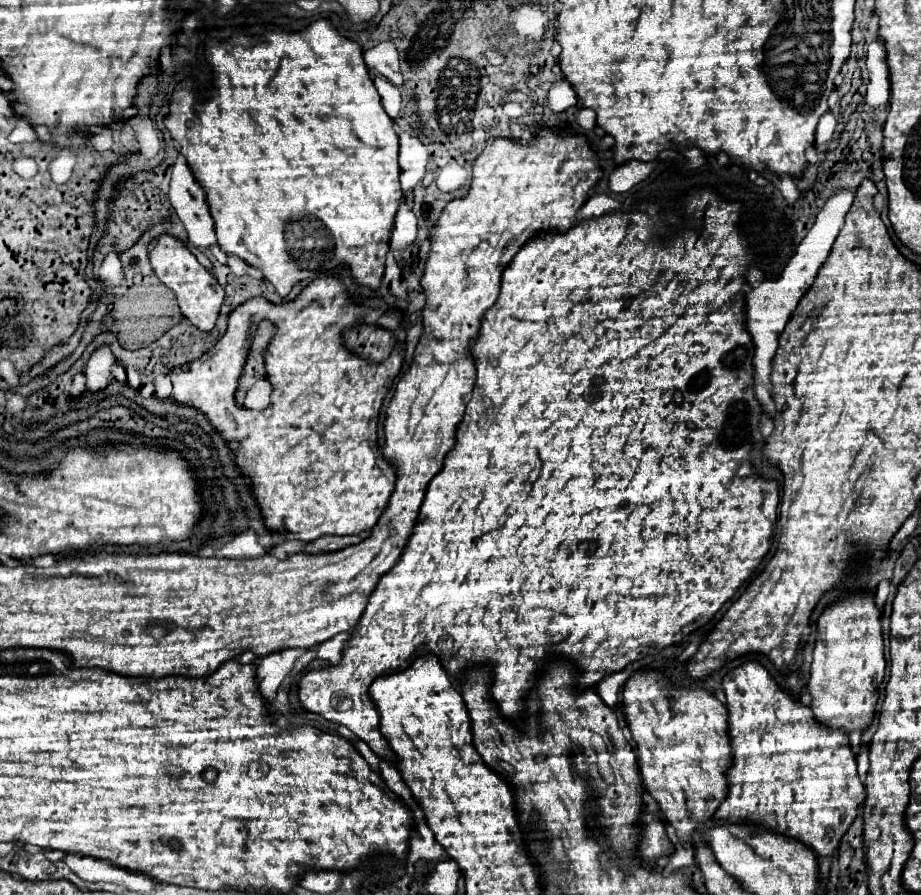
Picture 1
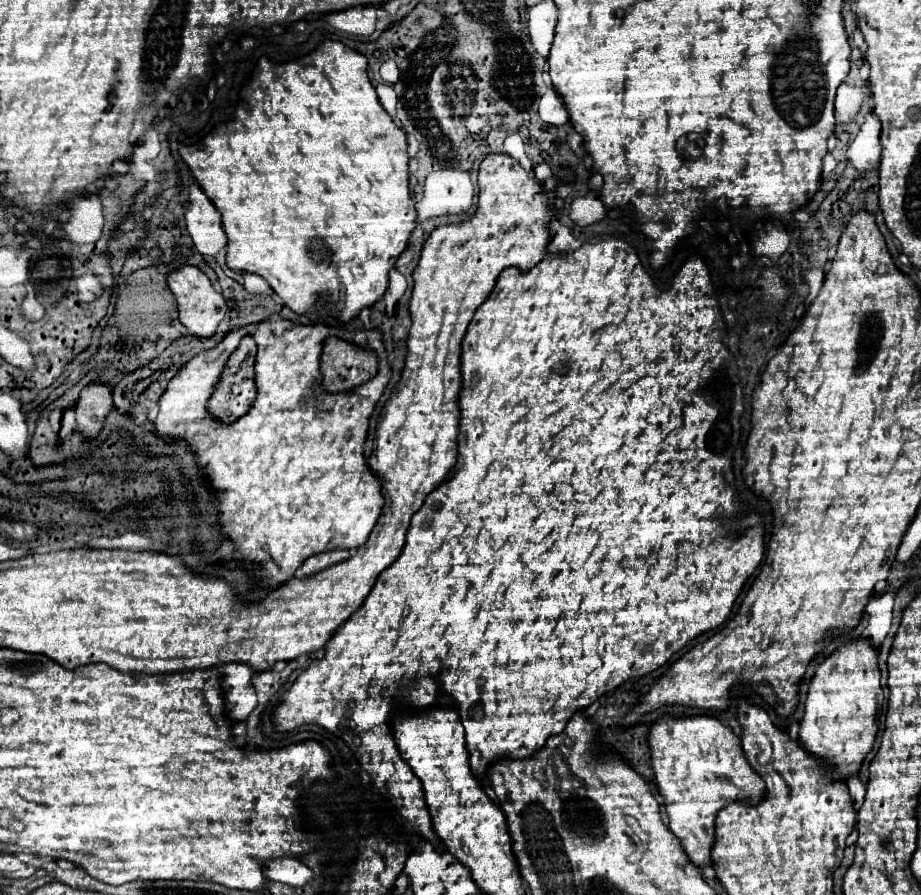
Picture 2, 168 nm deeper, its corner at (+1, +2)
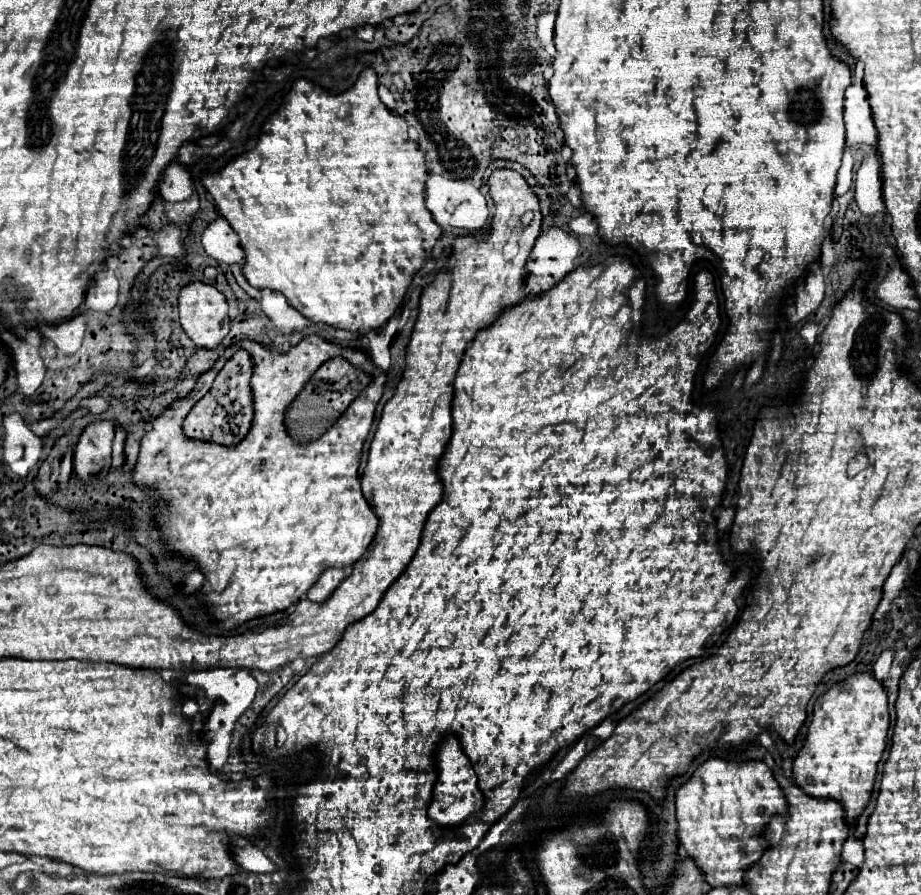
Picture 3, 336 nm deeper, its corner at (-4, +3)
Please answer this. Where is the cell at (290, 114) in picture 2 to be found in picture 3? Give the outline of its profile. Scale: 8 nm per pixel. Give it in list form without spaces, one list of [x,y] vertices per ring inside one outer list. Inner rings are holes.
[[[365,68],[361,76],[357,78],[355,86],[343,94],[329,94],[323,88],[317,88],[315,84],[307,80],[299,80],[295,84],[295,90],[285,96],[279,112],[275,112],[263,125],[261,138],[255,150],[235,158],[221,172],[203,176],[203,186],[213,196],[219,214],[231,224],[231,228],[237,232],[241,240],[241,248],[245,252],[243,274],[249,280],[249,284],[259,290],[269,288],[269,290],[281,292],[287,298],[287,302],[295,310],[299,310],[303,316],[307,316],[311,322],[321,322],[333,328],[349,330],[359,336],[385,326],[387,320],[391,320],[397,314],[397,310],[403,306],[403,300],[413,282],[413,276],[431,258],[433,246],[441,236],[441,228],[435,224],[431,212],[425,208],[425,182],[429,174],[425,166],[425,156],[419,150],[417,142],[409,138],[407,130],[409,126],[403,120],[403,116],[393,114],[379,100],[377,76],[371,68]]]

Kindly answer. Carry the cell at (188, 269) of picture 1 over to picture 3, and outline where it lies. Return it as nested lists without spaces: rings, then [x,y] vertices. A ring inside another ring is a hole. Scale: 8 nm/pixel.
[[[193,282],[187,284],[181,294],[179,294],[179,316],[181,316],[181,326],[187,332],[187,336],[195,342],[197,348],[207,348],[213,350],[221,344],[221,340],[229,334],[229,306],[225,296],[203,282]]]

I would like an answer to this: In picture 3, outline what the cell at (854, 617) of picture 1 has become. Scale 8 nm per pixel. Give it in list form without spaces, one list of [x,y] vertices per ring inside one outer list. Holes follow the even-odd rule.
[[[855,674],[841,684],[835,684],[829,692],[825,692],[813,706],[813,720],[809,726],[809,734],[805,746],[793,762],[793,780],[795,784],[807,792],[811,798],[831,798],[843,804],[847,824],[855,824],[855,820],[863,814],[871,800],[877,764],[883,756],[887,744],[889,730],[889,712],[887,712],[887,692],[871,674]]]

